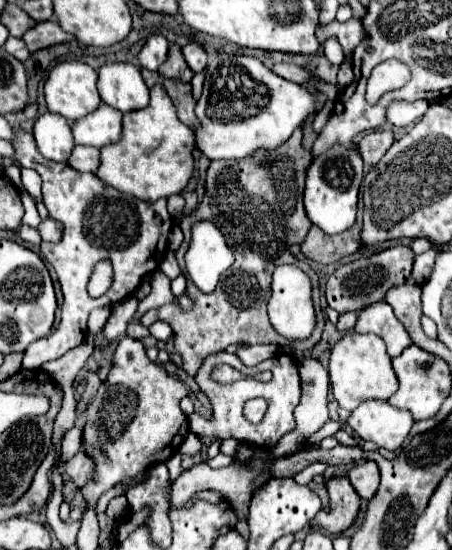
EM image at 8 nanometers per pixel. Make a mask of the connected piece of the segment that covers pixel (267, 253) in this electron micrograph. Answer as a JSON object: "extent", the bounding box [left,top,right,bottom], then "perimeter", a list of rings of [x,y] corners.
{"extent":[142,125,320,375],"perimeter":[[[300,125],[292,133],[292,137],[274,151],[258,149],[256,153],[244,159],[212,161],[206,171],[206,193],[202,203],[196,207],[194,213],[184,215],[178,221],[186,237],[182,247],[176,251],[176,259],[184,277],[186,277],[184,253],[188,247],[188,233],[196,219],[214,219],[214,223],[222,227],[222,233],[234,247],[236,255],[236,261],[232,265],[232,275],[228,275],[228,279],[220,279],[214,293],[202,293],[190,281],[190,277],[186,277],[188,293],[196,301],[192,311],[182,311],[174,303],[168,303],[166,307],[152,309],[142,317],[142,323],[146,327],[150,327],[158,319],[168,321],[174,327],[176,353],[180,353],[182,367],[188,375],[196,375],[198,369],[202,367],[202,361],[208,355],[220,353],[234,343],[246,343],[246,345],[276,343],[280,347],[290,345],[296,351],[296,355],[302,355],[306,349],[318,343],[318,333],[320,333],[318,329],[314,331],[314,339],[304,339],[304,341],[290,341],[278,335],[266,313],[266,303],[270,299],[272,271],[278,265],[300,265],[300,261],[294,255],[290,255],[288,247],[292,243],[302,243],[302,239],[312,227],[302,203],[306,169],[312,163],[310,149],[302,147],[302,135],[304,135],[302,129],[304,125]]]}

